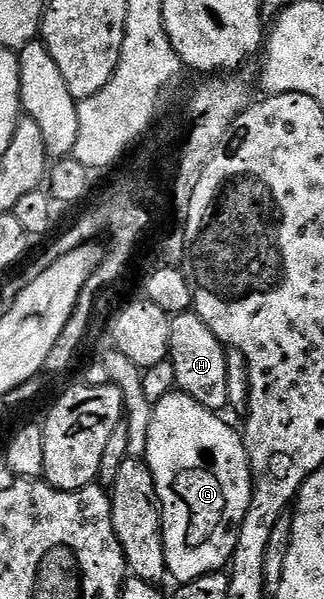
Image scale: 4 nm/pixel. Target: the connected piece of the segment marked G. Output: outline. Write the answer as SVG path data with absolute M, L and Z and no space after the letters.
M172 391L164 398L160 398L158 404L153 405L154 413L152 422L148 426L148 446L144 457L146 465L152 470L152 478L156 482L156 494L158 495L158 507L162 509L162 541L164 542L164 554L166 555L166 571L171 577L175 576L178 582L195 580L201 576L208 575L209 572L221 572L230 563L230 558L234 554L234 547L238 544L238 531L244 522L244 514L248 514L250 499L254 493L254 483L250 477L250 459L246 453L246 445L242 443L239 429L233 428L230 424L225 424L219 413L208 410L200 406L188 394L180 391Z

